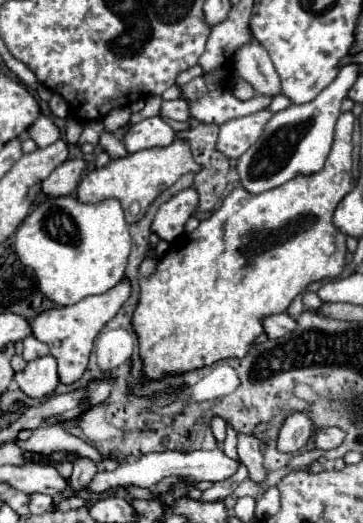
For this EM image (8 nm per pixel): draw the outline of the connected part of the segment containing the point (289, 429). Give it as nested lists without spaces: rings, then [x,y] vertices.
[[[303,411],[291,413],[289,417],[285,417],[285,421],[279,429],[277,449],[281,453],[297,453],[297,451],[305,449],[313,429],[315,429],[315,425],[307,413],[303,413]]]

